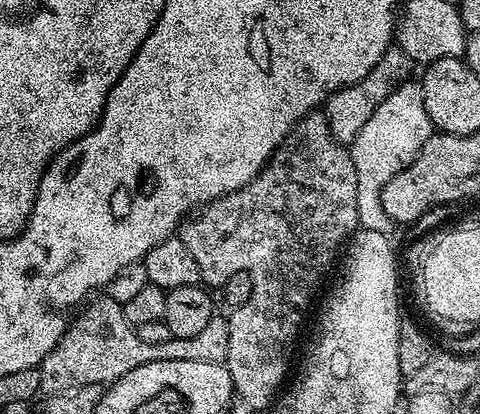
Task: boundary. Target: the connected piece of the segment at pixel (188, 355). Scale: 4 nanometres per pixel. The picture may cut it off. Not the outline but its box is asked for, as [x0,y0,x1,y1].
[40,295,229,395]

